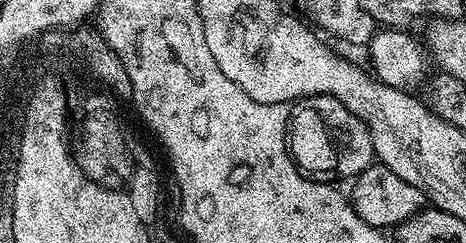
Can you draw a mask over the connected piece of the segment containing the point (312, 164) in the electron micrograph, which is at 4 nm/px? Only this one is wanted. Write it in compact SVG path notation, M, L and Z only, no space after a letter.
M311 95L291 108L287 144L297 167L320 181L351 180L374 162L372 138L368 126L342 103L329 95Z

